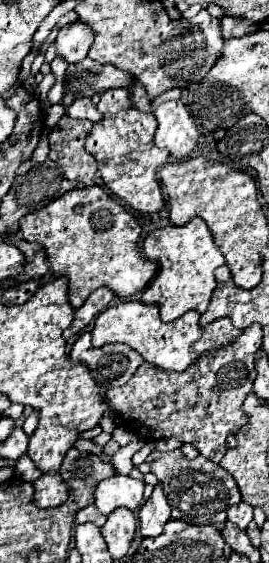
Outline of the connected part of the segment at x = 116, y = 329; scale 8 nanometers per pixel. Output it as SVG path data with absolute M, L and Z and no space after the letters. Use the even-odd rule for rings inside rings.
M123 301L107 307L95 319L91 335L95 347L101 347L105 343L125 343L133 347L137 353L141 353L145 361L149 361L159 369L185 371L193 361L197 361L197 357L201 357L201 353L235 341L241 335L241 329L233 327L229 317L221 317L219 321L201 327L197 311L187 311L183 317L171 323L163 323L159 317L159 307L155 303L147 305L141 301Z

